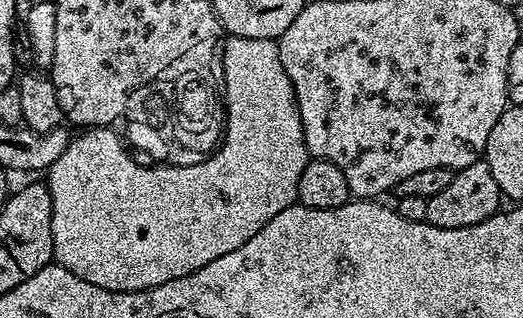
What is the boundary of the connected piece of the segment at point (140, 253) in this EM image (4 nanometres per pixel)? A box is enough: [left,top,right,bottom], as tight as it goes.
[44,37,308,291]

